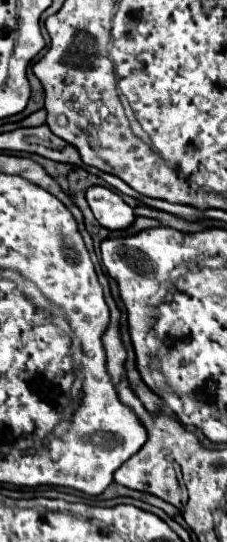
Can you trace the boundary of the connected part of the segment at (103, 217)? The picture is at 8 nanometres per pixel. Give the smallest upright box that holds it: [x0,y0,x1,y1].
[86,186,134,230]

